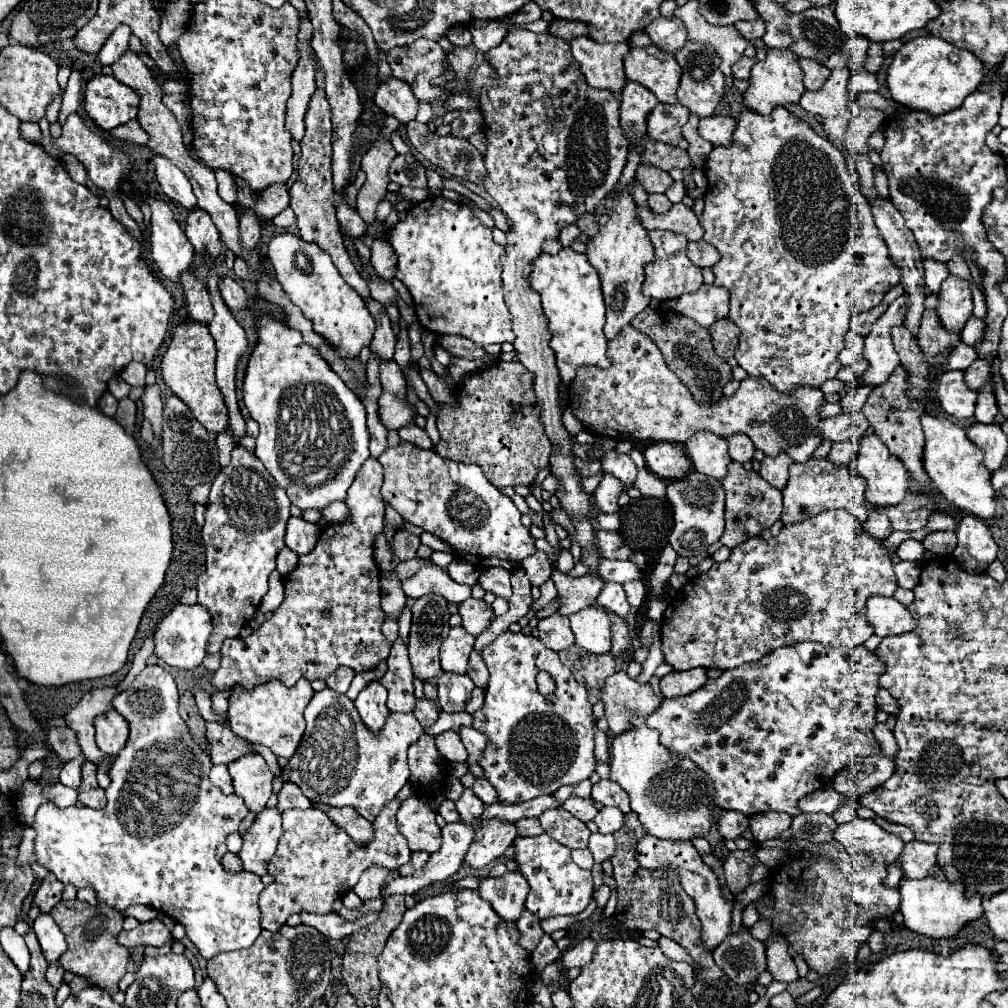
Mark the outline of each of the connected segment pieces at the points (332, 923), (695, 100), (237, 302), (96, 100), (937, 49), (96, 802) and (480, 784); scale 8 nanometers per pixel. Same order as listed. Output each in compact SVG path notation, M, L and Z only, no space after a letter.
M300 913L302 925L310 925L314 929L318 929L320 933L324 933L328 939L344 939L348 935L352 935L354 931L370 925L374 919L378 917L378 913L370 913L358 921L346 921L336 913L326 913L326 915L316 915L316 913Z
M688 41L676 53L676 61L684 69L682 81L680 81L680 87L678 87L678 93L676 93L680 105L684 105L690 111L690 115L698 115L700 119L712 117L714 115L714 109L720 103L722 93L724 93L724 73L720 71L720 59L716 57L714 49L702 45L702 43Z
M222 277L222 281L220 281L220 291L222 291L222 297L224 297L226 305L230 307L230 311L232 311L234 315L240 313L240 311L246 307L248 295L246 295L244 287L238 285L232 277Z
M96 75L86 83L86 111L96 121L96 125L100 125L104 131L112 131L114 127L120 127L130 119L136 119L138 93L132 87L126 87L124 83L118 83L114 75Z
M926 35L904 43L904 47L894 53L886 81L896 103L918 111L928 111L932 115L942 115L960 107L966 95L974 93L974 89L982 85L984 75L986 71L972 51L960 49L934 35Z
M100 787L82 791L78 795L78 799L80 799L80 803L84 803L86 807L92 807L92 809L102 809L106 805L106 795L104 795L104 789L100 789Z
M478 777L476 779L476 783L474 783L474 793L486 803L486 805L490 805L490 803L494 803L496 801L496 797L498 797L498 793L494 791L494 787L490 785L490 781L488 779L482 779L482 777Z

